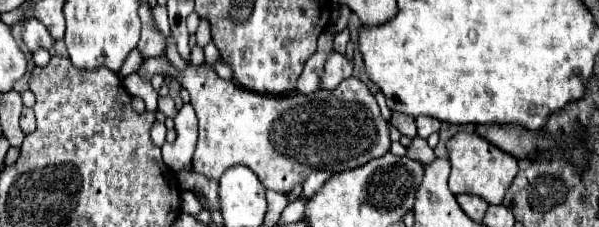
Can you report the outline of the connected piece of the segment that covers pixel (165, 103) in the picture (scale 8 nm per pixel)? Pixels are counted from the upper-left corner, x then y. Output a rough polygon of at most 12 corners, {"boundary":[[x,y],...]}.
{"boundary":[[159,96],[159,112],[173,118],[177,114],[171,96]]}

